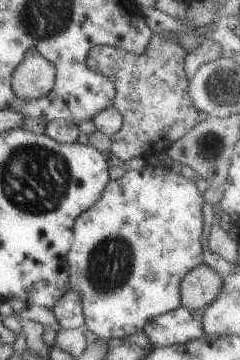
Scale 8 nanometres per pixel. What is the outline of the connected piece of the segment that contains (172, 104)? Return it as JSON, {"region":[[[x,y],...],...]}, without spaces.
{"region":[[[175,33],[152,34],[150,43],[141,54],[131,54],[112,46],[96,46],[86,55],[86,65],[99,74],[108,76],[115,85],[113,106],[123,115],[120,131],[111,135],[110,158],[126,162],[134,157],[144,157],[160,150],[167,150],[175,141],[184,137],[198,122],[198,110],[189,94],[189,77],[185,72],[184,47],[174,37]]]}

